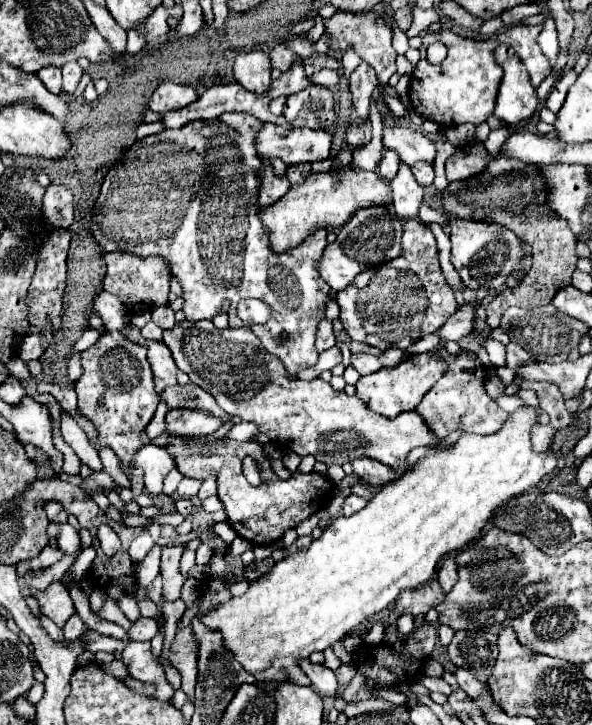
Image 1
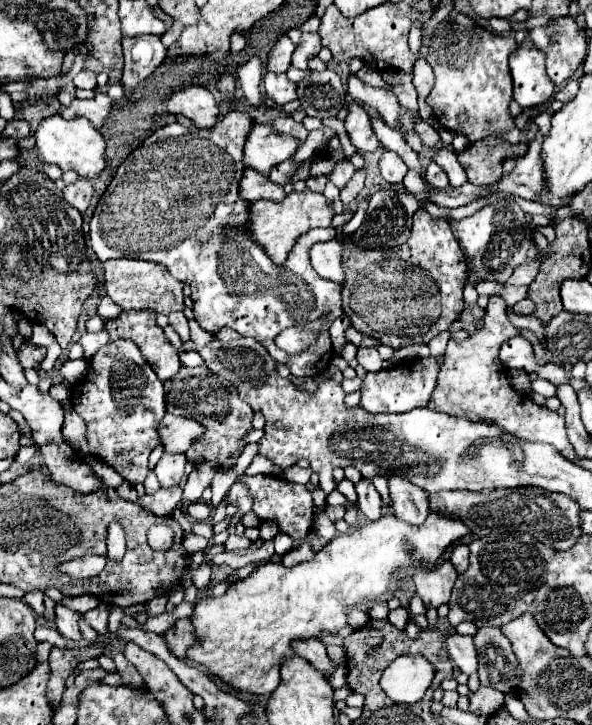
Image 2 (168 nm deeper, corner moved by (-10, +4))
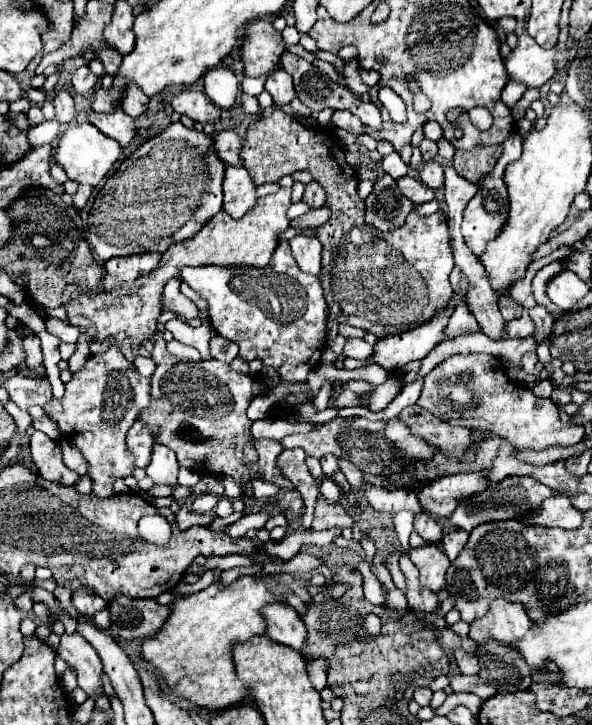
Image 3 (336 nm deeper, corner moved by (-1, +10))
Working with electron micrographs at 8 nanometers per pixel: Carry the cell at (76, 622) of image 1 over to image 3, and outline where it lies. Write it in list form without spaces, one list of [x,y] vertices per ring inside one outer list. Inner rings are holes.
[[[85,588],[85,590],[77,590],[77,592],[73,594],[73,606],[75,606],[75,610],[77,610],[81,616],[93,618],[95,612],[107,608],[107,602],[105,602],[101,596],[97,596],[97,594],[93,594],[91,590]]]

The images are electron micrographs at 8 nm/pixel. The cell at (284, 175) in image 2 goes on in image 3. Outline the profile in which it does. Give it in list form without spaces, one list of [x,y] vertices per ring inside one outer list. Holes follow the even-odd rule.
[[[275,110],[269,118],[261,118],[249,124],[241,158],[243,166],[249,170],[257,186],[265,182],[279,182],[281,176],[293,174],[295,170],[309,170],[313,178],[319,180],[319,184],[325,188],[327,202],[331,206],[331,218],[327,224],[319,226],[317,238],[323,244],[323,268],[319,278],[325,288],[331,318],[337,318],[341,324],[371,332],[377,338],[385,338],[427,324],[437,314],[437,310],[449,304],[453,296],[453,288],[449,284],[449,274],[453,270],[453,252],[449,248],[449,228],[443,212],[439,210],[433,216],[419,216],[413,210],[407,216],[407,222],[393,232],[377,232],[375,228],[369,228],[369,224],[363,222],[363,200],[359,200],[355,192],[357,172],[345,162],[343,148],[341,144],[337,144],[337,138],[331,130],[321,126],[303,126],[289,114]]]

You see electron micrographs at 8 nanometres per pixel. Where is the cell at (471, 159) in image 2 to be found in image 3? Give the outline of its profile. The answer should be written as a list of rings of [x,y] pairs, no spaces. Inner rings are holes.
[[[475,146],[473,150],[455,150],[453,166],[459,176],[467,178],[469,182],[477,182],[485,172],[491,172],[503,154],[503,146]]]

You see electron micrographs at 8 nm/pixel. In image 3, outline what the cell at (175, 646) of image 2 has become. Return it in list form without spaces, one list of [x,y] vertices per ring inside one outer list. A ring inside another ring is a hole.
[[[119,596],[109,602],[111,612],[111,636],[121,638],[153,638],[167,622],[171,608],[157,604],[157,600],[133,600]]]

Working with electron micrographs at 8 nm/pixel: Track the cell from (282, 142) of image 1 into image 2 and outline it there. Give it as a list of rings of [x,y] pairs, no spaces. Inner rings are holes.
[[[254,124],[244,146],[244,164],[262,174],[268,174],[276,164],[288,160],[298,148],[298,142],[286,134],[278,134],[268,124]]]

